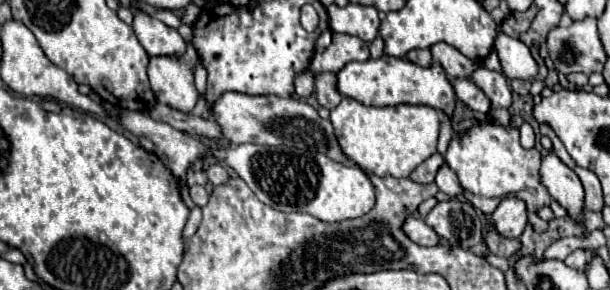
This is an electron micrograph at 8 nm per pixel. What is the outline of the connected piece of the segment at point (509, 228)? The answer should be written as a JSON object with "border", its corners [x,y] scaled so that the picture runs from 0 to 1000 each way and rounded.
{"border":[[[826,679],[807,734],[807,769],[810,769],[810,790],[823,817],[836,817],[836,824],[852,817],[859,783],[866,776],[859,693],[846,686],[846,679]]]}

